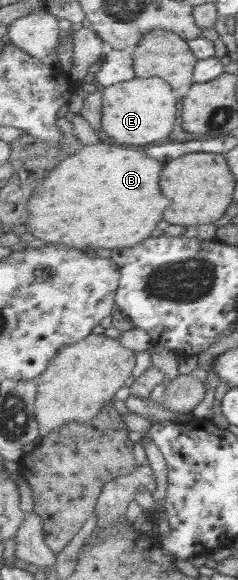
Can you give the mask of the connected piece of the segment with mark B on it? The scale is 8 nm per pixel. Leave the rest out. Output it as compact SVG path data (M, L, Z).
M111 140L84 146L74 157L58 165L58 169L54 169L50 177L35 189L29 203L32 219L27 225L28 232L50 244L66 244L90 252L98 248L113 251L138 245L152 237L158 223L164 221L164 211L172 205L172 200L165 196L160 185L162 171L164 165L158 159L148 157L144 151L130 147L124 149L122 144Z

